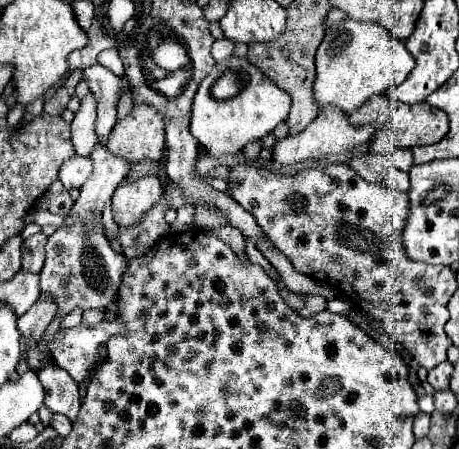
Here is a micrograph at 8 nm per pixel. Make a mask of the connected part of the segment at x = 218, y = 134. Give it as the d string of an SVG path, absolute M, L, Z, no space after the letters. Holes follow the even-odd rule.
M232 56L232 58L216 64L214 70L200 82L198 92L194 96L194 104L192 104L190 132L200 142L200 146L206 148L212 156L236 154L248 142L260 140L266 134L270 134L280 122L286 120L288 110L290 110L290 96L284 90L280 90L274 82L270 82L270 78L266 78L266 74L262 74L262 70L252 66L248 60ZM228 70L242 74L246 78L246 82L238 96L228 98L228 100L216 100L210 94L210 88ZM248 76L250 76L250 80L248 80Z

